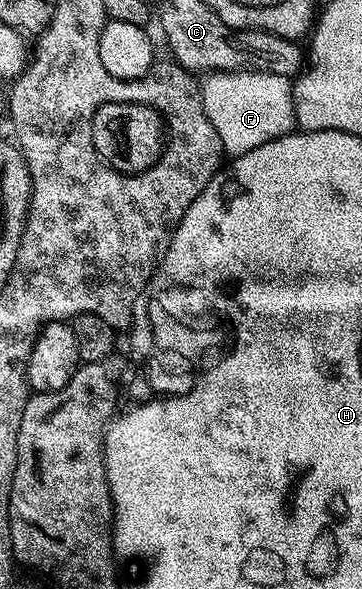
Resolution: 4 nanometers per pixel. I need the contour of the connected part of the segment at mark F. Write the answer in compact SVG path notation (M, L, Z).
M215 71L204 76L201 81L204 114L209 123L216 129L223 144L223 152L234 159L253 151L253 147L261 147L261 143L269 143L278 137L286 137L296 128L295 100L291 94L292 82L281 75L262 71Z

